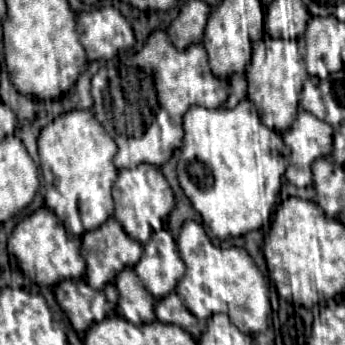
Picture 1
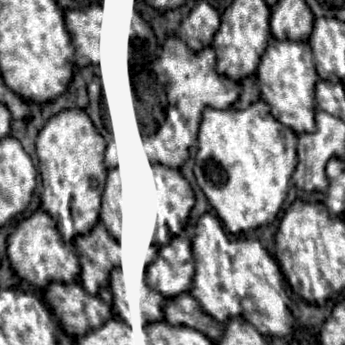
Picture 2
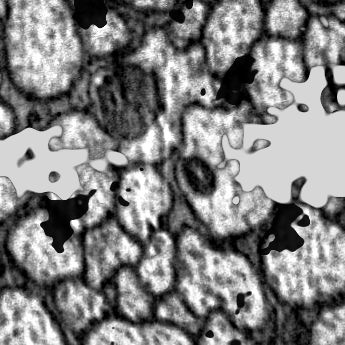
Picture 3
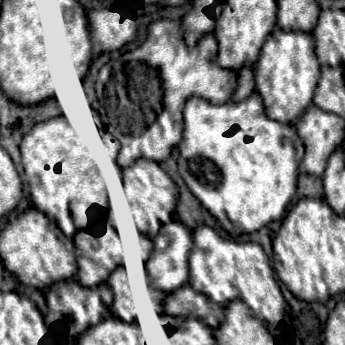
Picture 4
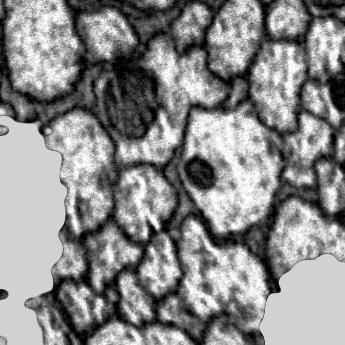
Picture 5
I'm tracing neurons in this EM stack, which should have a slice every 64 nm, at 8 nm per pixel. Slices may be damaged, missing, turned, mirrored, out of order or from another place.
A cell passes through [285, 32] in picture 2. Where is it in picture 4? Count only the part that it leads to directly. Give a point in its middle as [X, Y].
[297, 11]

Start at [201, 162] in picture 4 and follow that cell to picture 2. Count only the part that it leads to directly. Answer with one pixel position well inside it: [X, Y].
[247, 164]

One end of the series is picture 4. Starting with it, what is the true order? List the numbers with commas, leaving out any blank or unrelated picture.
4, 3, 1, 5, 2

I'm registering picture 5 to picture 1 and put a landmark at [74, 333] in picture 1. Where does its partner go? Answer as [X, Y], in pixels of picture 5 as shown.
[74, 333]

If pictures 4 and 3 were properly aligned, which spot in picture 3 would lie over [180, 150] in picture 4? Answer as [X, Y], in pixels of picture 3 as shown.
[177, 151]

